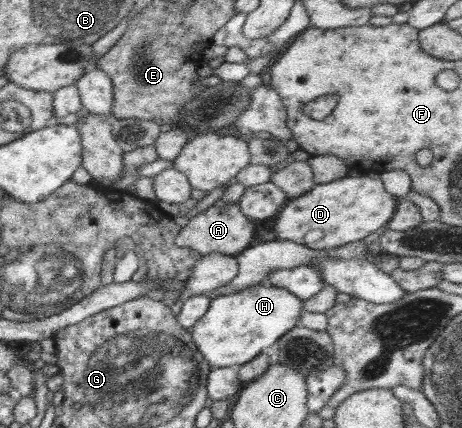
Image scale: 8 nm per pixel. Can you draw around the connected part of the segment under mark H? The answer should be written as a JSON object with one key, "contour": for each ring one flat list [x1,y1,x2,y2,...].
{"contour":[[260,282,242,291,211,299,206,313,190,329,190,335,210,366,238,367,260,355,263,349,275,347,285,333,297,326,302,317,302,307,303,300,291,291]]}

